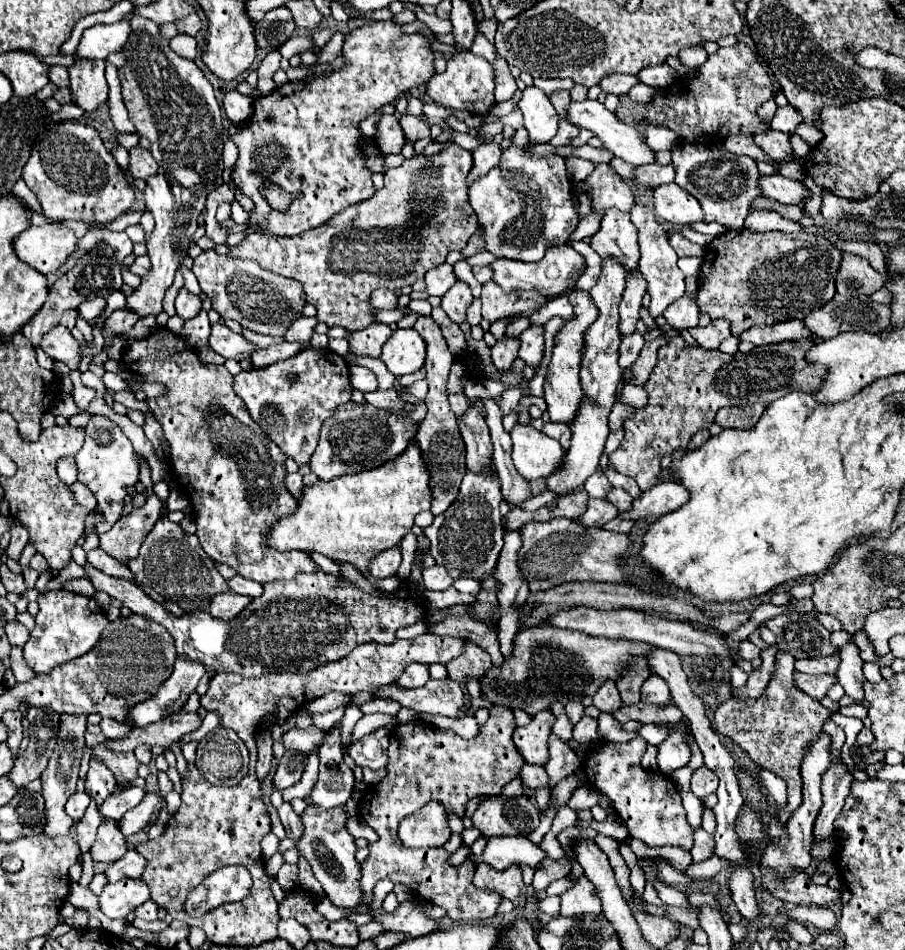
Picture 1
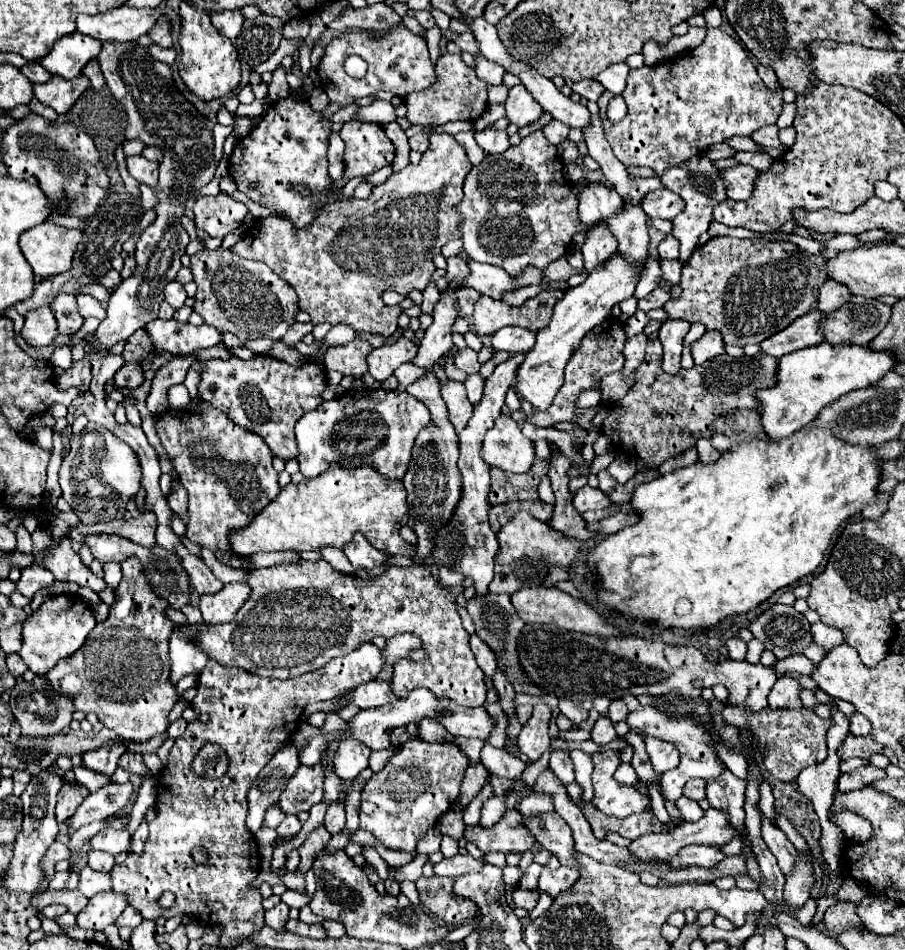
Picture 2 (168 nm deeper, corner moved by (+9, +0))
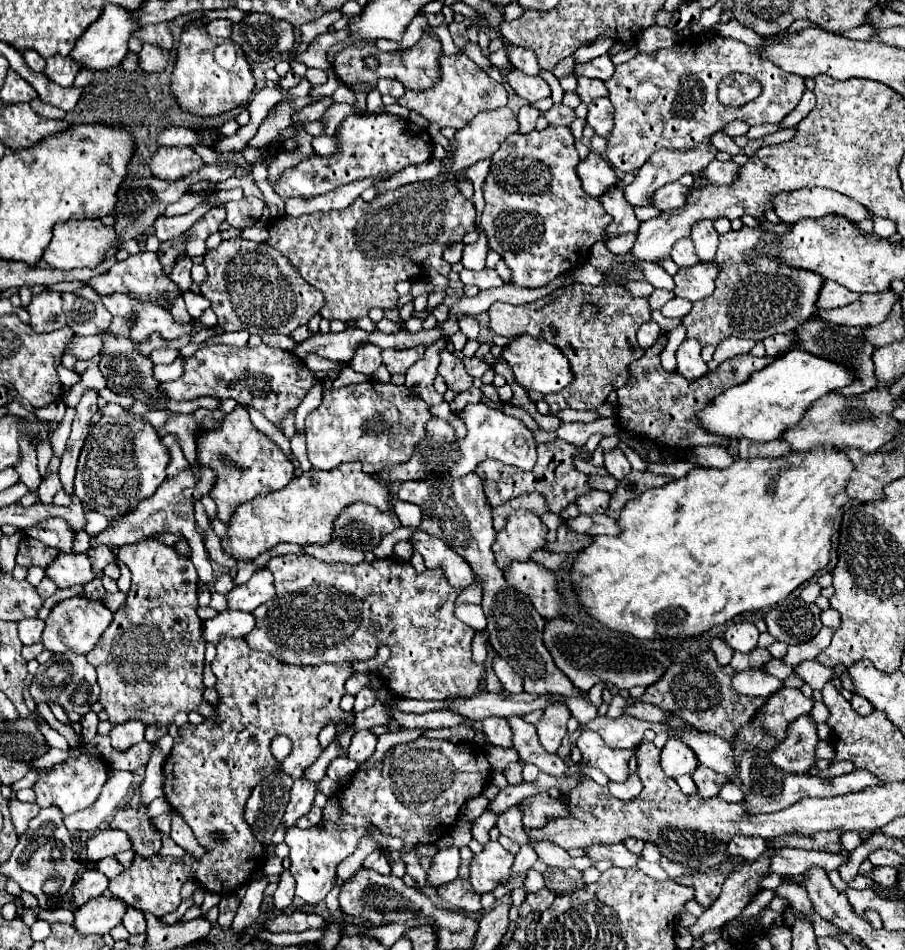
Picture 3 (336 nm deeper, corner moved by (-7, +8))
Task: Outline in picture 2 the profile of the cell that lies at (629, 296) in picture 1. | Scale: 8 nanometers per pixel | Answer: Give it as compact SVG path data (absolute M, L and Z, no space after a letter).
M624 206L624 210L616 216L616 218L608 218L608 228L612 230L614 238L618 240L618 252L624 254L624 258L628 258L628 262L644 262L644 258L648 258L648 224L646 224L648 216L644 214L644 210L640 206Z

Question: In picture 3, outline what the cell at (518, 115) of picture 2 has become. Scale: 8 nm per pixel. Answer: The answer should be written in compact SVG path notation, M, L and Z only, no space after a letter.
M508 70L504 74L504 80L510 84L516 96L524 98L528 104L536 104L542 98L550 96L550 86L540 76L528 76L522 70Z

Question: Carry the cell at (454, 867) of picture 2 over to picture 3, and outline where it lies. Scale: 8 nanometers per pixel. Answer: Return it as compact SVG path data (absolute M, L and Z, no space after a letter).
M452 846L450 850L438 850L432 856L430 868L428 868L428 876L426 876L426 888L440 888L448 882L452 882L458 874L458 866L460 866L460 852L456 846Z

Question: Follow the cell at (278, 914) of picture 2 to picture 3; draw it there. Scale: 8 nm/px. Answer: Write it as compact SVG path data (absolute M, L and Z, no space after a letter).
M284 870L280 874L280 882L274 892L274 906L278 910L286 910L286 908L290 908L292 900L294 900L294 882L292 882L292 876L288 874L288 870Z

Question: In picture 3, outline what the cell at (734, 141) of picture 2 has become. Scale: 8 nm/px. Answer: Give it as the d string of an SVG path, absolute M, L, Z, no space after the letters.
M736 120L736 122L730 122L728 126L724 126L724 134L728 134L728 136L742 136L742 134L746 134L748 132L748 124L746 122L740 122L740 120Z

